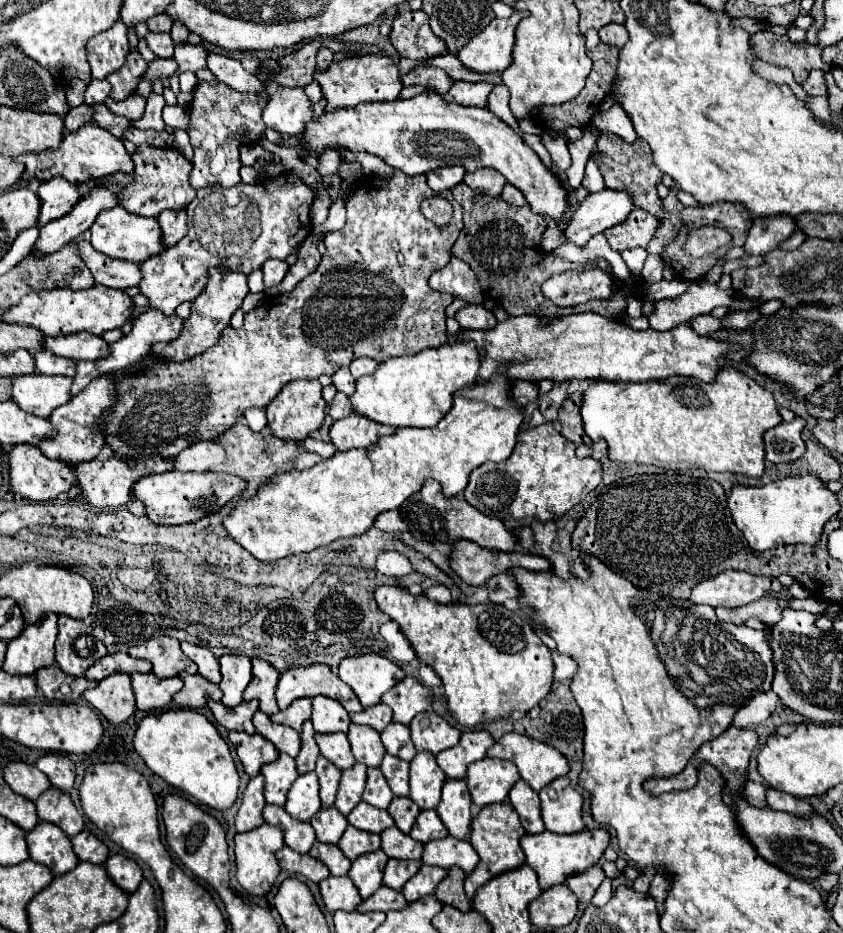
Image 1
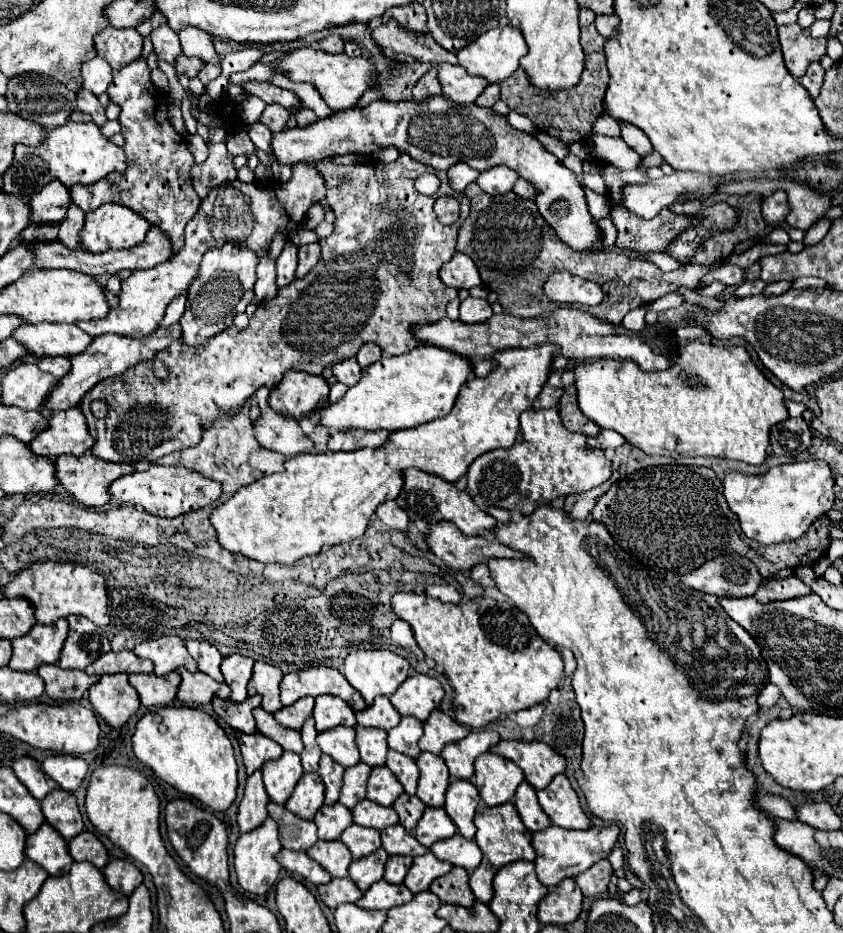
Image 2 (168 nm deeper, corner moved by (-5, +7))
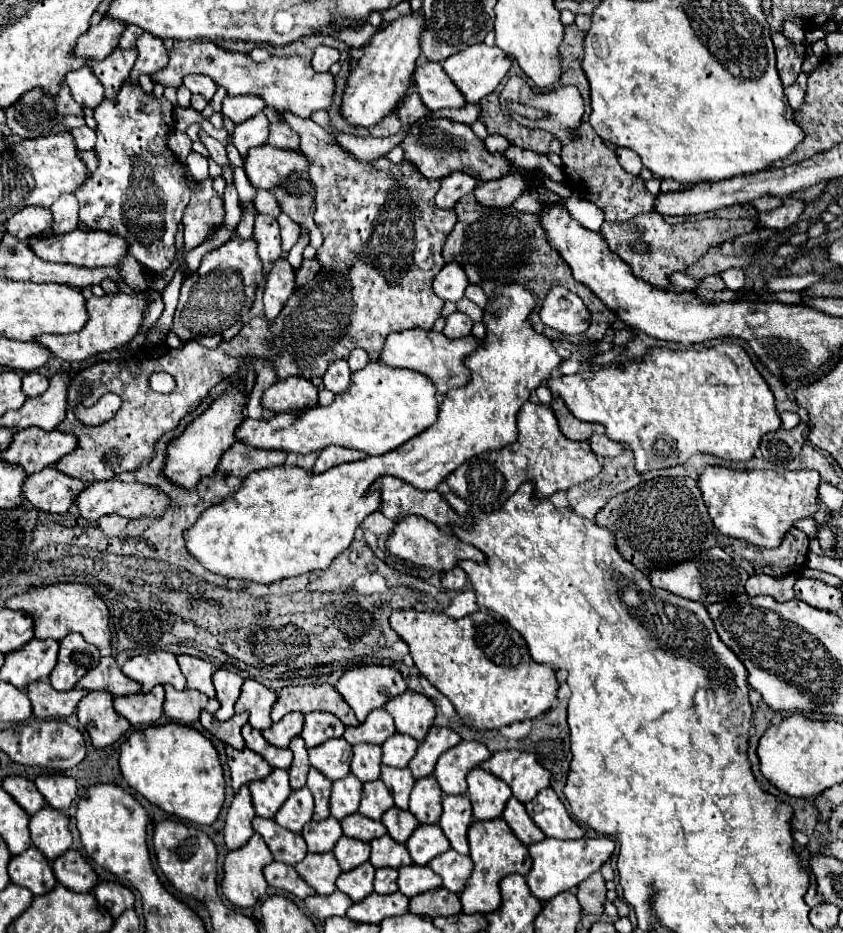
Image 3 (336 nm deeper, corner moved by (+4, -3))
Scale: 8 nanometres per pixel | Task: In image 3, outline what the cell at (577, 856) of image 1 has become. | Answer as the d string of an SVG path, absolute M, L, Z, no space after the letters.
M544 838L542 842L532 844L530 856L532 856L532 870L526 876L526 882L532 890L532 894L546 902L554 898L560 892L566 892L570 888L576 888L582 880L586 880L590 874L600 870L600 866L610 860L616 844L612 838L582 838L582 840L556 840L556 838Z

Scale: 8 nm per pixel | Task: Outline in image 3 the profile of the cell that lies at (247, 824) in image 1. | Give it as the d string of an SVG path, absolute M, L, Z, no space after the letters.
M242 786L240 792L234 796L224 824L224 842L228 850L236 850L248 842L248 838L254 834L252 830L252 818L254 818L254 806L250 800L248 786Z

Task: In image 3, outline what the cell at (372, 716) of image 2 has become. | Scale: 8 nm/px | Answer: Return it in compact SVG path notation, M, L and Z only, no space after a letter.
M380 708L380 710L374 710L372 714L368 714L366 722L356 726L356 728L346 728L344 732L344 738L356 746L356 744L384 744L386 738L390 738L392 734L396 734L396 728L394 728L394 720L392 716Z

